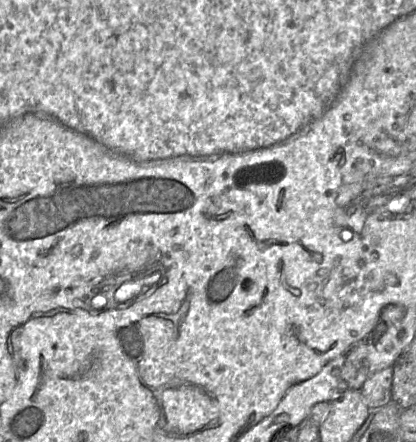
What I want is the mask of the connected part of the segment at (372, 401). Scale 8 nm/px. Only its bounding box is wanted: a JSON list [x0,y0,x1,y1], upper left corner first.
[361,366,393,411]

